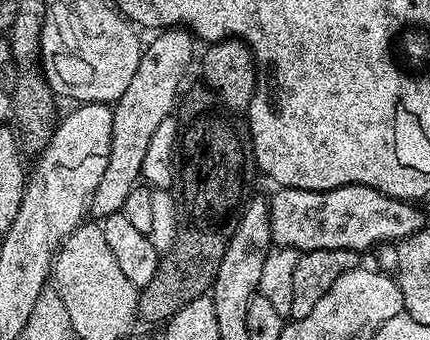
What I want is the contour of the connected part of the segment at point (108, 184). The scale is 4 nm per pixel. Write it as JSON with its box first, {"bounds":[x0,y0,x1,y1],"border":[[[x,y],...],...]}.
{"bounds":[89,29,196,221],"border":[[[162,29],[155,35],[158,36],[150,44],[147,42],[143,46],[140,63],[128,89],[124,89],[123,95],[112,107],[112,153],[108,157],[108,169],[104,169],[100,185],[96,185],[96,193],[89,209],[89,214],[98,221],[119,214],[124,201],[128,201],[128,193],[132,193],[132,189],[139,186],[148,145],[156,133],[156,128],[160,126],[160,121],[175,114],[176,104],[183,90],[182,78],[194,59],[196,39],[189,30]]]}

